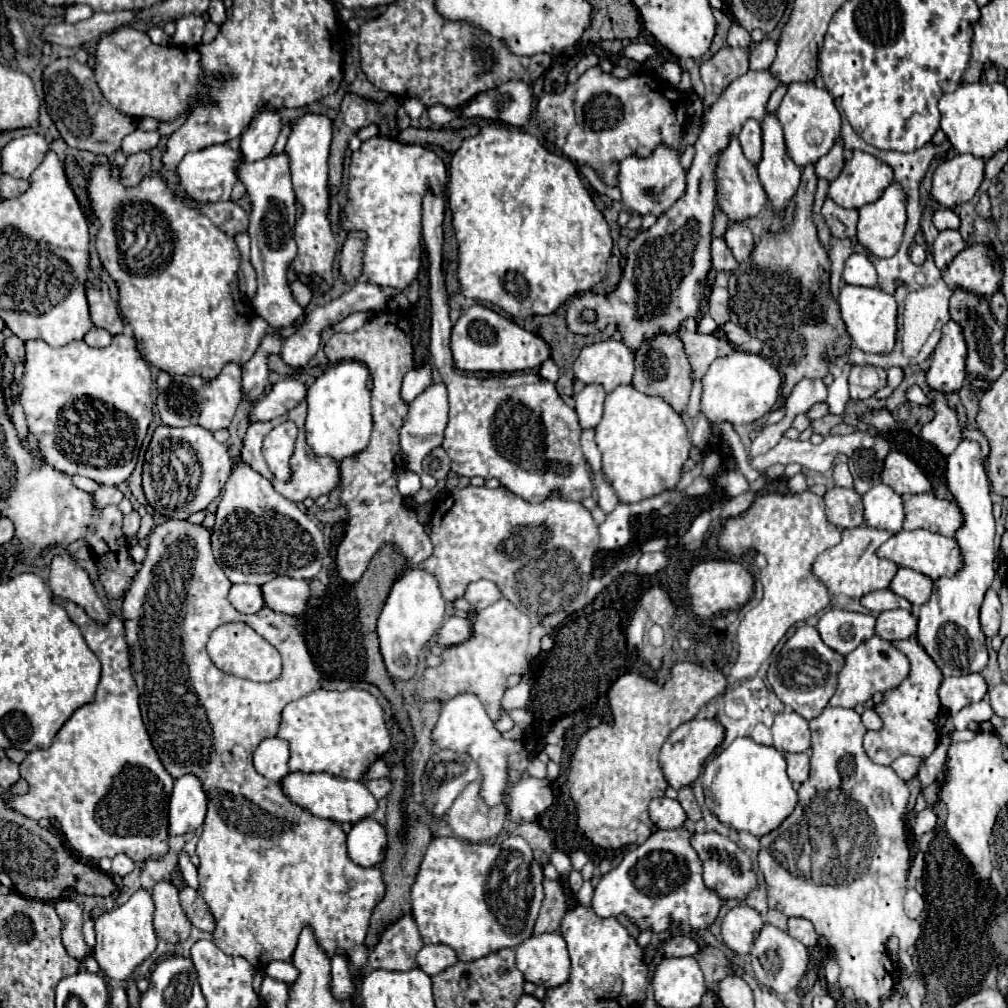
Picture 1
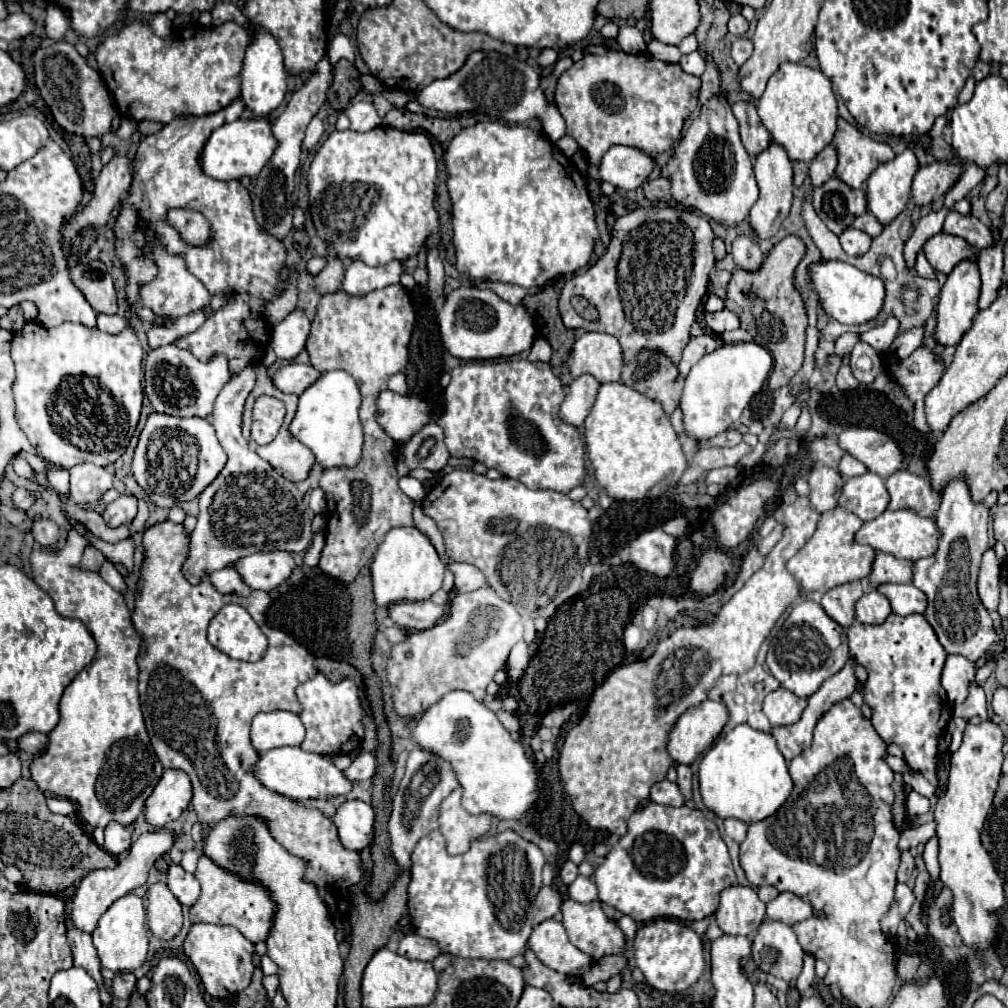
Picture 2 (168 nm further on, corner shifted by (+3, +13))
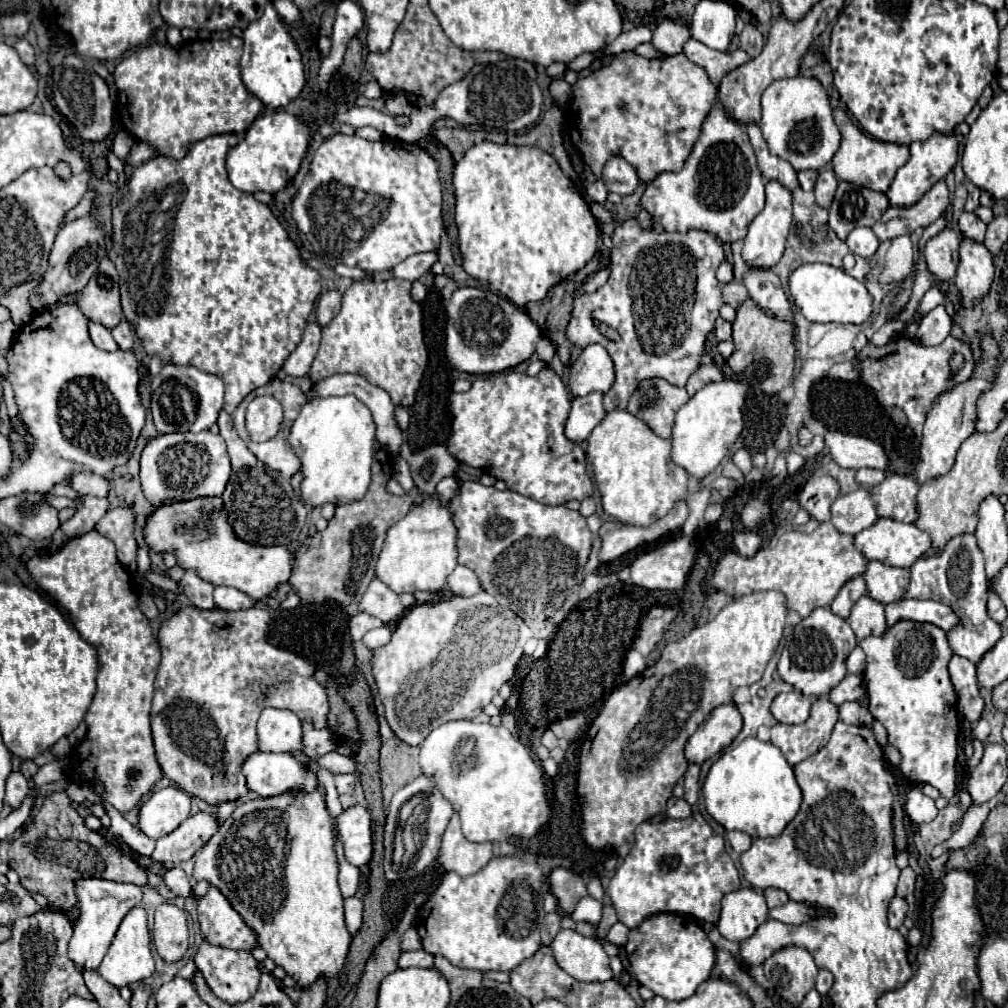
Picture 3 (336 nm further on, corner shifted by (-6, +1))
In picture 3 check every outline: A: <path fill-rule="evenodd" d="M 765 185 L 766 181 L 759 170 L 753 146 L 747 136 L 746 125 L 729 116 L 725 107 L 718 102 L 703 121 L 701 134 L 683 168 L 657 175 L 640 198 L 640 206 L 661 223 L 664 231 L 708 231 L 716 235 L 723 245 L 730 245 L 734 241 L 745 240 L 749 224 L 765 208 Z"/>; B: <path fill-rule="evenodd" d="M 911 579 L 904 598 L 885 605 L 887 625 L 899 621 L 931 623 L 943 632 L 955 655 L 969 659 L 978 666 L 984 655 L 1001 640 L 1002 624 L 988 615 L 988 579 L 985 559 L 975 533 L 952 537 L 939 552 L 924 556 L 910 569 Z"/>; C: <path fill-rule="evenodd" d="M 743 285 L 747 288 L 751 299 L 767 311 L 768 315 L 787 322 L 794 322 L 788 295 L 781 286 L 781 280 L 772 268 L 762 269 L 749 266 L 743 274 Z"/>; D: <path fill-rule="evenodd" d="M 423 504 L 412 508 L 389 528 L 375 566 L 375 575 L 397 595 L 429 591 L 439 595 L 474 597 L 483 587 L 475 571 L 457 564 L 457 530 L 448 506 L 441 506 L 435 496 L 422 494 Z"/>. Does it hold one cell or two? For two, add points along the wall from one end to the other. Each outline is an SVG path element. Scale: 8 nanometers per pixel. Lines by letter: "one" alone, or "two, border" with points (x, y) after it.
A: one
B: two, border (904, 598), (932, 599), (946, 604), (957, 618), (957, 621), (946, 632)
C: one
D: two, border (457, 564), (446, 578), (447, 592)

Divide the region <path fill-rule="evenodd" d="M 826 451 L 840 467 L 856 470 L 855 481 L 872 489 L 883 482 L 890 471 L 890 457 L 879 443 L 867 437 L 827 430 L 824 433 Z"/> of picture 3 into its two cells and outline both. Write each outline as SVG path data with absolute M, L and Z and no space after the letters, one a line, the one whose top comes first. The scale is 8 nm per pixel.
M827 430L824 433L826 451L840 467L848 470L879 469L889 473L890 457L879 443L867 437Z
M861 468L856 470L855 481L863 488L872 489L878 483L883 482L886 472L879 469Z

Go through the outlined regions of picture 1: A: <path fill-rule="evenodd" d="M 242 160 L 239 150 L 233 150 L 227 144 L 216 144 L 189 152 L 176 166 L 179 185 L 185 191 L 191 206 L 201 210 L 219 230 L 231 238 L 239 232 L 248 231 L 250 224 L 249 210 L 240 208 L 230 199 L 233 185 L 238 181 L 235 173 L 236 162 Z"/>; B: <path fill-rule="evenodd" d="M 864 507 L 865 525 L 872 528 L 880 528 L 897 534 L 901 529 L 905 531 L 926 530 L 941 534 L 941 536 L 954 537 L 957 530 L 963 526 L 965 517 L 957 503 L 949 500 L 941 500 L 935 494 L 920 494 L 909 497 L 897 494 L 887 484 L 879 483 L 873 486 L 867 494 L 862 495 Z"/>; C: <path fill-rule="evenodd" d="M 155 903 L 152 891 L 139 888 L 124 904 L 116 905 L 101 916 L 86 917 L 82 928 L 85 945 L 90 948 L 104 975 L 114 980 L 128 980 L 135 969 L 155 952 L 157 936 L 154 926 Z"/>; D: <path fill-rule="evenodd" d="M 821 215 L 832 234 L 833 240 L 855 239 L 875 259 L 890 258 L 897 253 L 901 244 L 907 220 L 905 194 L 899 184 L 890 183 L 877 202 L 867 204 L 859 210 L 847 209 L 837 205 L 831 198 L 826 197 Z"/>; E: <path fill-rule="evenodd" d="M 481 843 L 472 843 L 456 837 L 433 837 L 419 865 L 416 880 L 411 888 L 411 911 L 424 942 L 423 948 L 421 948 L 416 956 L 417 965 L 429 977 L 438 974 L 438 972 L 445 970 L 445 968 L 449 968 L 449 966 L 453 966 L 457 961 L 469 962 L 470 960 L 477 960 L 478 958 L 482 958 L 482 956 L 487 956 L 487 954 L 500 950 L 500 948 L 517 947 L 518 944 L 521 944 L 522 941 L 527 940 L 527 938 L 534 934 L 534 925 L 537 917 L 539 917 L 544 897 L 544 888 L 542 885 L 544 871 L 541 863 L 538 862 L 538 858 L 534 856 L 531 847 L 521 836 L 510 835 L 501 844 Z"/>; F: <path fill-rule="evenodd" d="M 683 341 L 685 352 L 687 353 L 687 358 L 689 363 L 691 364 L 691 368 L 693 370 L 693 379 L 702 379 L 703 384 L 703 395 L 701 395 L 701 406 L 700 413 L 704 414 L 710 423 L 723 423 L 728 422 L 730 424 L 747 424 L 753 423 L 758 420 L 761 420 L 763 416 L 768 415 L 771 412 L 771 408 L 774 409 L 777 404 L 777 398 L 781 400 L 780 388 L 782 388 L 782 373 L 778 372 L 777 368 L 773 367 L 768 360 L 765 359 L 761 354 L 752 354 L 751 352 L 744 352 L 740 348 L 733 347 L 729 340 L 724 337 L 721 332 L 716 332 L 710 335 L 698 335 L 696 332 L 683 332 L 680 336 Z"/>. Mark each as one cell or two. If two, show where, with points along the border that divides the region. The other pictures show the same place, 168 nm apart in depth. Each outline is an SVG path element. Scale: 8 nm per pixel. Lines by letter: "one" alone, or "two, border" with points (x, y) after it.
A: two, border (230, 199), (208, 203), (189, 200)
B: two, border (904, 497), (904, 521), (902, 528)
C: two, border (94, 918), (93, 931), (95, 942), (92, 951)
D: two, border (858, 210), (856, 224), (854, 238)
E: two, border (424, 945), (431, 943), (446, 944), (456, 953), (458, 960)
F: two, border (737, 348), (718, 357), (707, 368), (702, 378)

